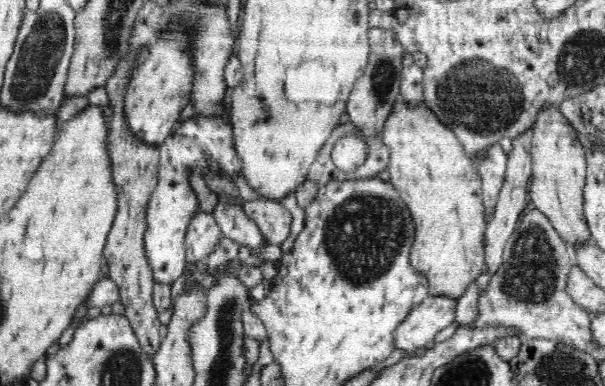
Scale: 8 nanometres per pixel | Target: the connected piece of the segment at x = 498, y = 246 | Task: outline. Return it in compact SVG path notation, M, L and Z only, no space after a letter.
M532 128L522 132L518 138L512 138L513 149L507 156L507 167L505 170L505 181L500 189L498 201L495 205L495 212L491 222L487 223L485 231L486 247L485 247L485 267L490 275L496 275L502 267L502 256L504 256L505 245L513 236L514 230L517 228L520 214L528 203L529 197L528 180L532 174L532 159L531 159L531 138Z

